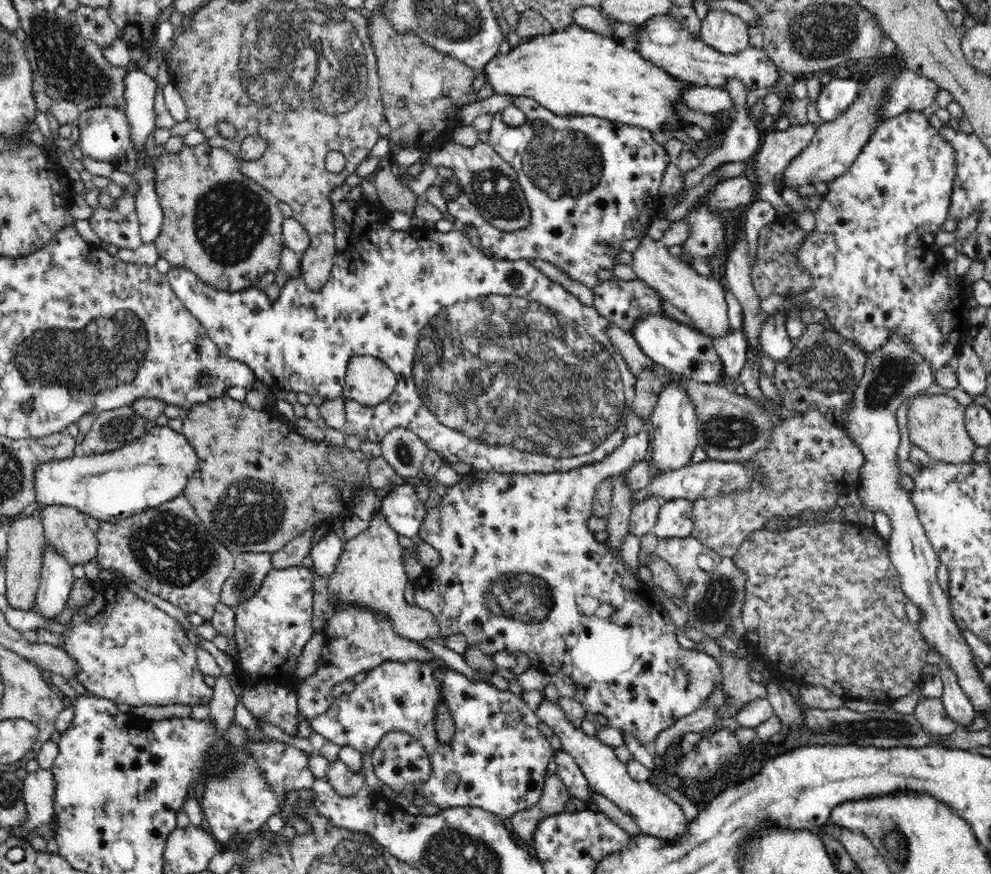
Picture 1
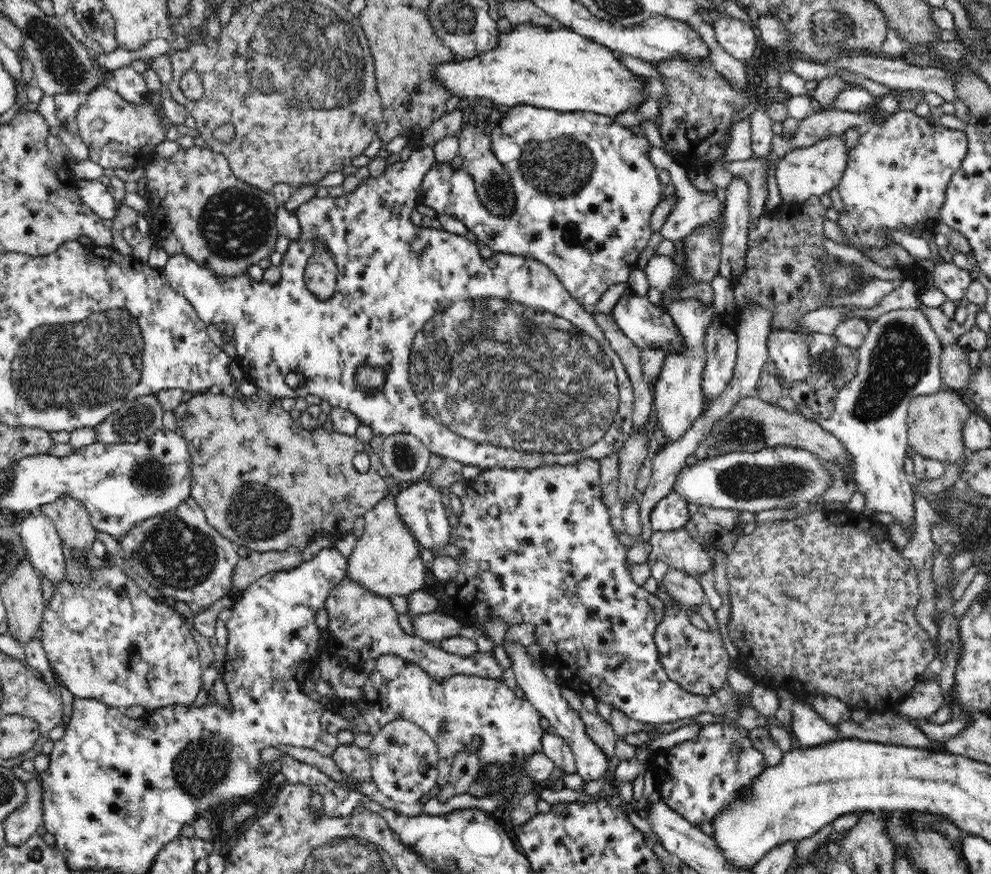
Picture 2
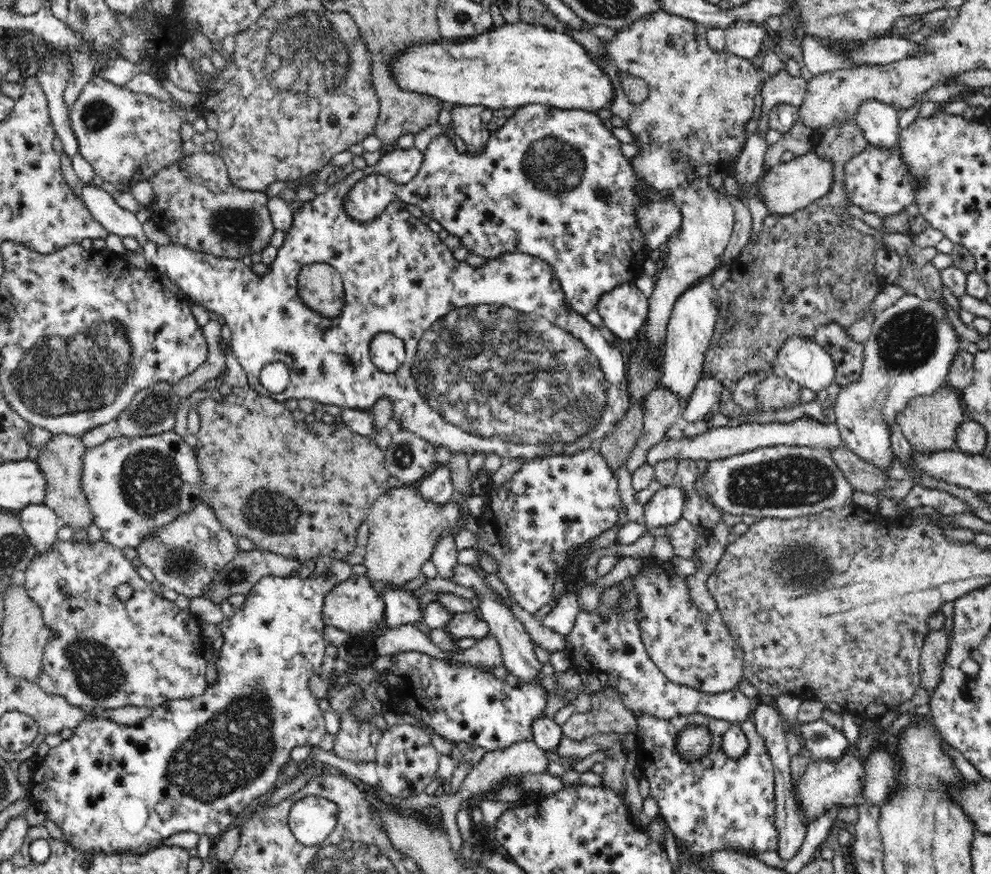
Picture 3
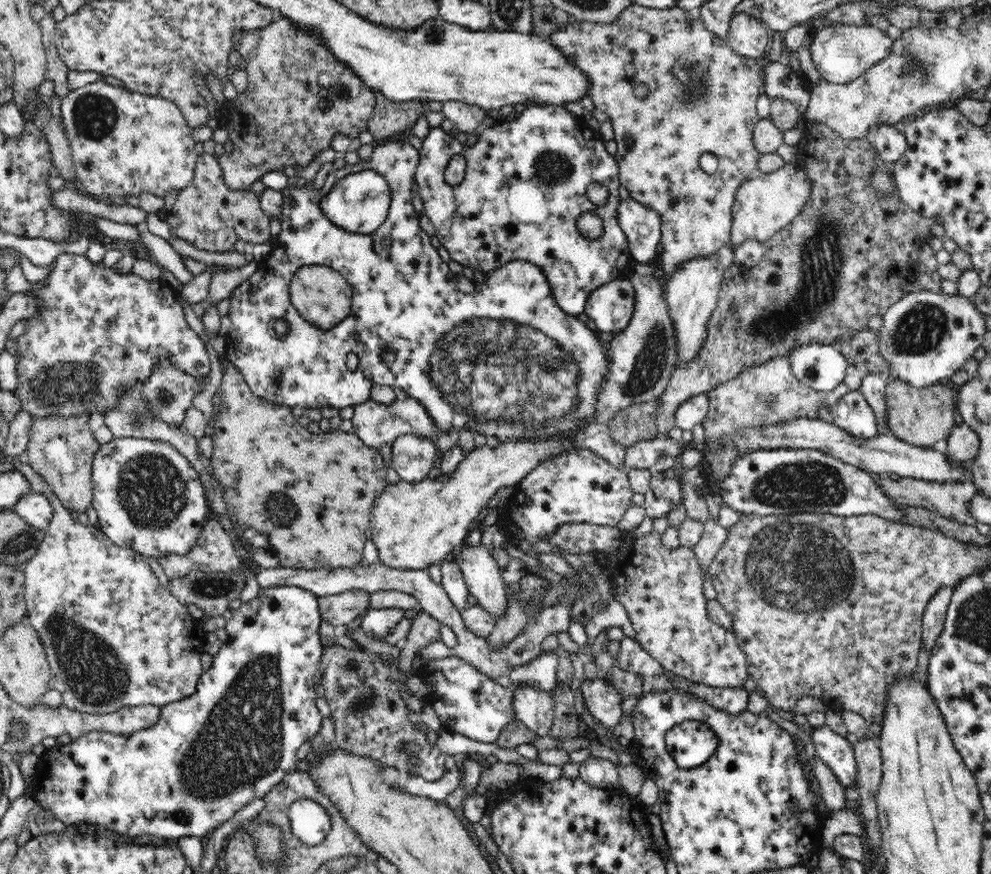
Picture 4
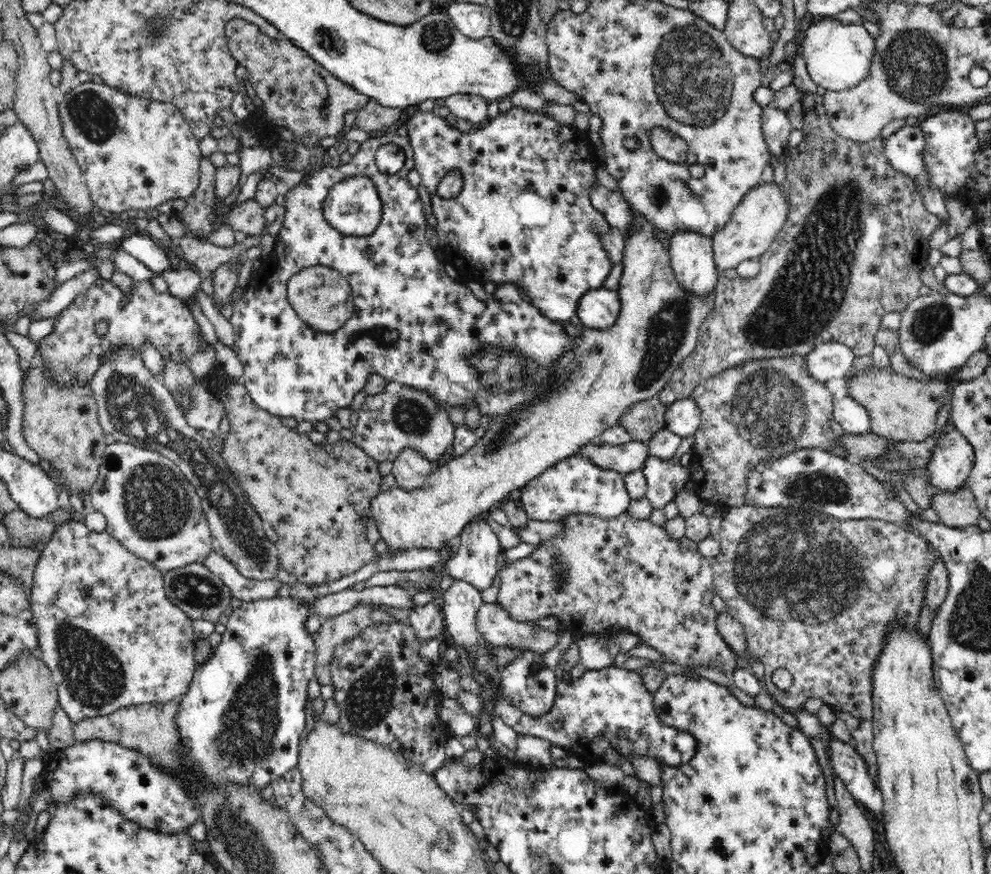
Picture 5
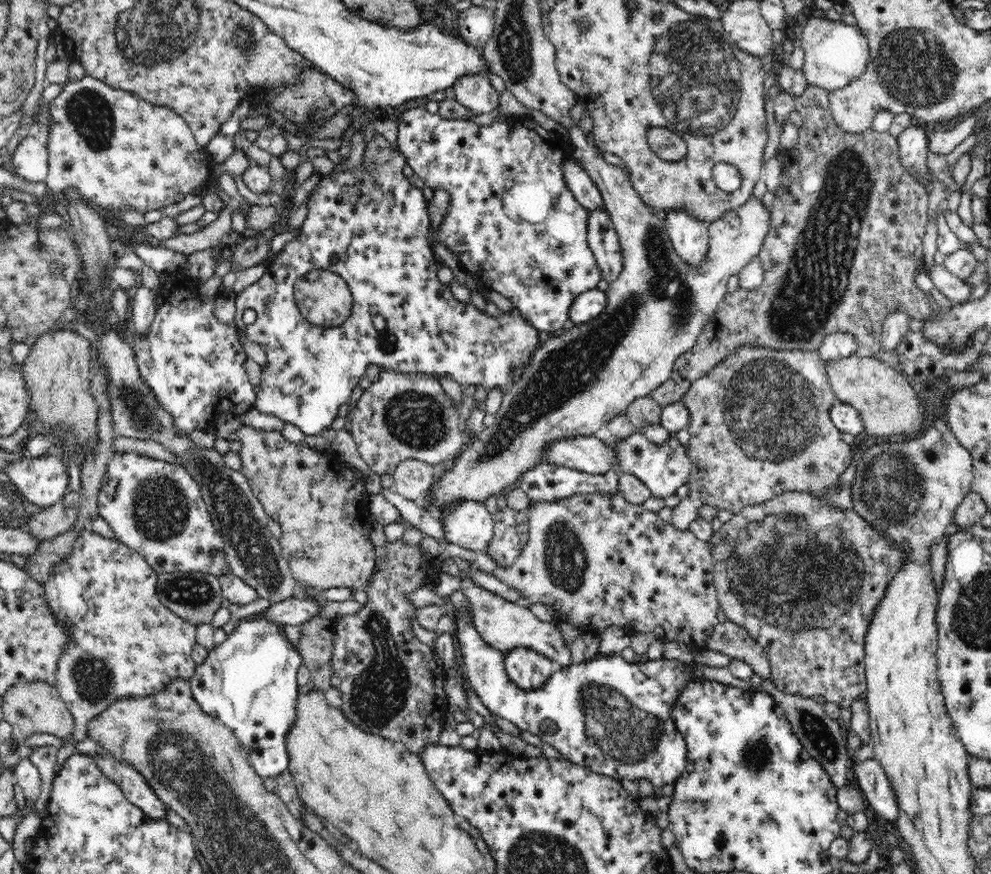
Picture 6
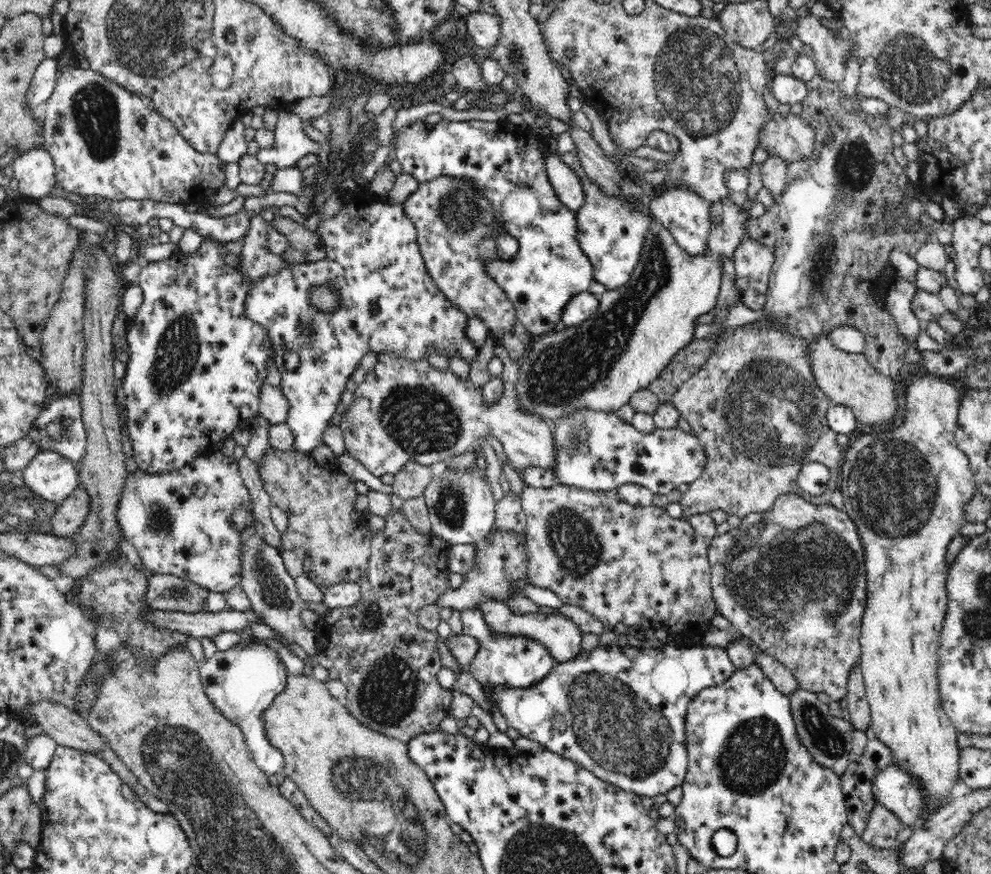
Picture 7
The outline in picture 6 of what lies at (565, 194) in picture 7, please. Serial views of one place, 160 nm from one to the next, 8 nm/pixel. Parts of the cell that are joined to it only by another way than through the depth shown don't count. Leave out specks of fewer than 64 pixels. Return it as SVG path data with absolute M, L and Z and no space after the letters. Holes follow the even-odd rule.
M575 159L563 162L563 172L566 174L567 184L570 185L575 199L588 211L605 210L605 202L595 181L580 166Z

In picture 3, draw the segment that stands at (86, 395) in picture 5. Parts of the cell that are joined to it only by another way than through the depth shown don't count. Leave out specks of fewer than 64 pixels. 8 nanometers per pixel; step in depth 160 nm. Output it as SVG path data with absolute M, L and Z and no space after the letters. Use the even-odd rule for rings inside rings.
M54 434L54 438L45 443L42 452L36 458L47 479L48 490L44 504L58 515L60 524L71 526L74 532L80 528L88 528L93 523L92 511L80 486L86 450L86 444L80 437Z

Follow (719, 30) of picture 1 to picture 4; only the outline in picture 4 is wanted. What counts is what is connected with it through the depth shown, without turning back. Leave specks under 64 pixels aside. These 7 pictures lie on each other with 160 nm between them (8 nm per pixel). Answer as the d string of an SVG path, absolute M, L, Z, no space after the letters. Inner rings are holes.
M743 13L732 18L726 36L736 54L753 59L763 56L771 38L771 31L760 20Z

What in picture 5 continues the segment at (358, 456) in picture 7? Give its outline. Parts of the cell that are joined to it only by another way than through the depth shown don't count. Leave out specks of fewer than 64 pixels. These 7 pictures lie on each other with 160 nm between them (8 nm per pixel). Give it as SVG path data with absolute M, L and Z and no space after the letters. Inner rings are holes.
M394 381L386 383L381 393L368 395L364 403L357 410L358 420L354 428L354 445L362 448L368 457L371 457L376 463L392 462L405 450L412 448L430 462L437 461L446 450L453 446L455 442L455 428L452 420L448 417L446 407L440 406L428 391L416 390L416 387L410 387ZM595 441L582 447L581 453L584 457L588 457L592 465L598 465L602 469L611 469L623 476L642 470L646 460L650 458L648 444L642 441L631 441L618 446L598 445Z

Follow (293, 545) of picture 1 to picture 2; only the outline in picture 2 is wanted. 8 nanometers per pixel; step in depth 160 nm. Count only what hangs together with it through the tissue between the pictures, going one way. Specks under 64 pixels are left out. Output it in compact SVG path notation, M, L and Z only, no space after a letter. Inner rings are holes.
M288 547L283 551L258 552L250 550L236 564L232 572L232 591L246 590L252 582L270 572L289 572L299 568L305 561L302 551L296 547Z

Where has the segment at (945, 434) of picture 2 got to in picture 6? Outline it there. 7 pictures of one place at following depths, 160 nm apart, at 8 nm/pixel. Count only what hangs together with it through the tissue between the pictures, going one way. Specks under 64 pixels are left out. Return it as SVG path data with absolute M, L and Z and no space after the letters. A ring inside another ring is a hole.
M854 353L836 361L826 361L825 371L836 401L850 404L858 411L868 435L882 439L884 436L911 435L923 430L924 400L919 400L906 378L902 378L885 361Z

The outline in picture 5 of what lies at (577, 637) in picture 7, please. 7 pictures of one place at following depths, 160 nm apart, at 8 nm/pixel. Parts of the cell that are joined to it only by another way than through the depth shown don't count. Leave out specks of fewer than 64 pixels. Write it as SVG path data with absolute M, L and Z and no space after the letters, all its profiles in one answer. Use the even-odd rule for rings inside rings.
M498 602L482 603L482 606L478 609L478 614L476 614L476 625L478 625L480 635L482 635L484 640L491 644L491 646L524 648L542 653L548 652L550 648L554 648L559 638L559 634L542 629L540 625L536 625L536 621L518 621L508 616L506 609L500 606Z

